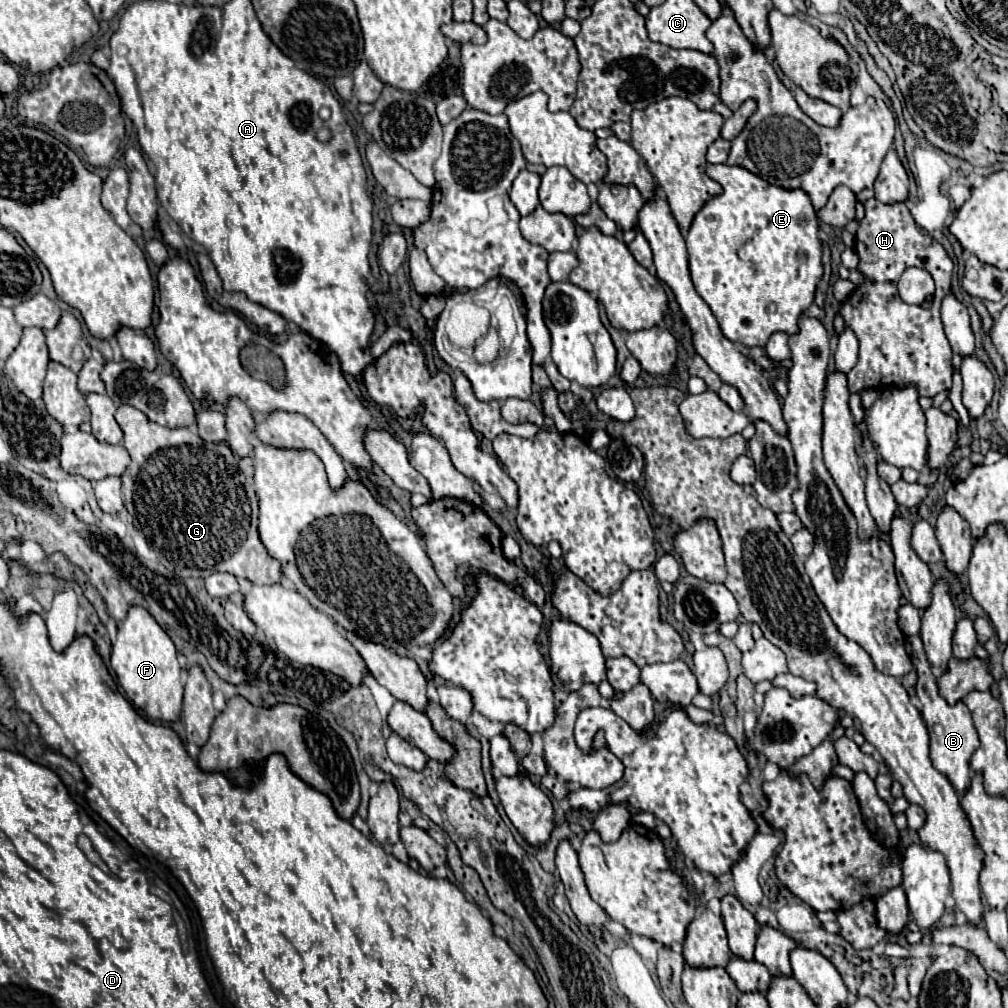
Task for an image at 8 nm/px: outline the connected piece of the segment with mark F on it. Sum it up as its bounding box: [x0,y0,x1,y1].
[111,606,183,722]

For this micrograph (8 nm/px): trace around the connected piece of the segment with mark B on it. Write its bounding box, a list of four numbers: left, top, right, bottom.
[907,636,979,794]

